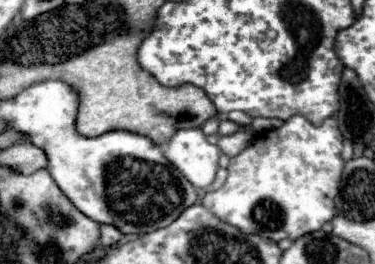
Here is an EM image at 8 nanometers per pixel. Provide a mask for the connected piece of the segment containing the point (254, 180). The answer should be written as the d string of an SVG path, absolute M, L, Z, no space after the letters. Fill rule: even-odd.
M294 116L280 128L258 134L250 146L246 146L238 156L230 158L224 186L216 192L204 194L202 206L244 234L258 234L274 242L282 238L296 240L304 234L316 232L334 216L334 198L338 194L338 182L344 168L344 160L340 158L342 140L344 138L334 118L328 118L322 126L312 126L306 118Z

